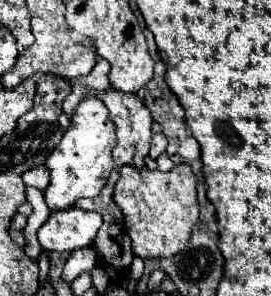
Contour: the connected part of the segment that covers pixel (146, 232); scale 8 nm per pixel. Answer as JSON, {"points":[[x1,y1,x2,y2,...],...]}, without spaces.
{"points":[[124,165,120,179,114,187,114,201,120,207,126,223,126,233,132,239,132,251,140,259,164,259,180,253,192,235,192,227,198,223,196,201,196,177,190,165,176,165,172,171,150,171]]}

